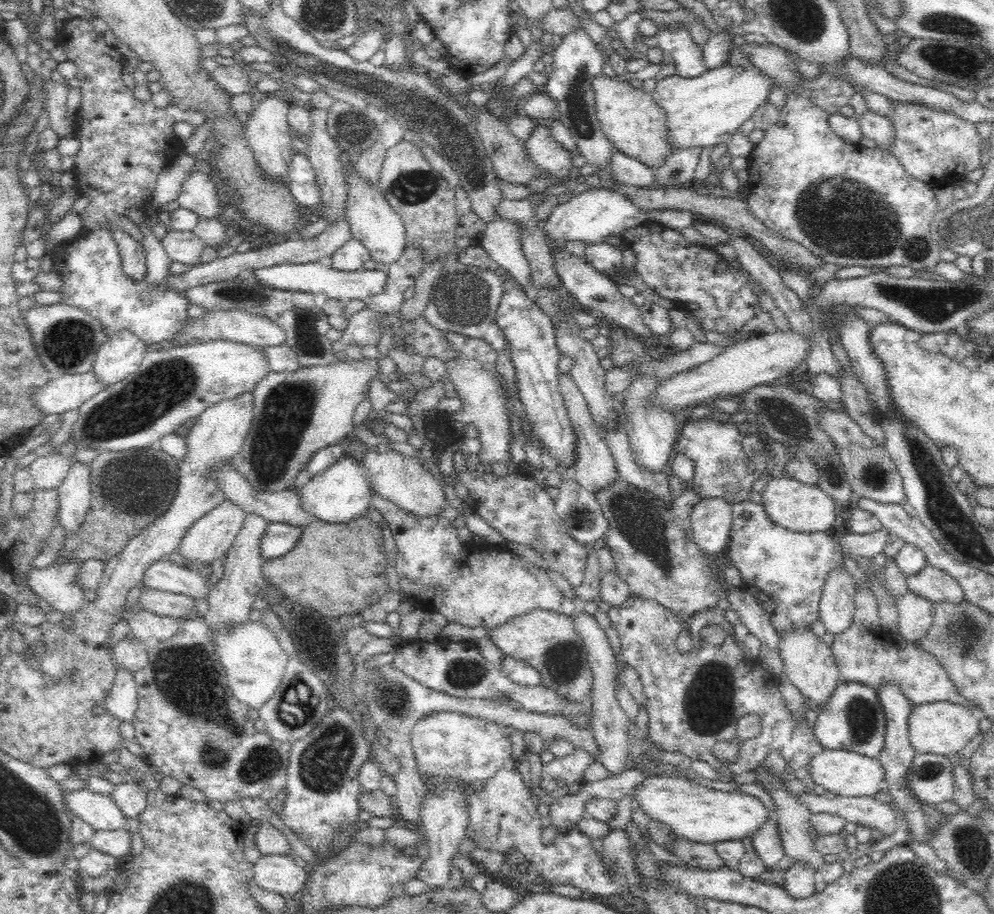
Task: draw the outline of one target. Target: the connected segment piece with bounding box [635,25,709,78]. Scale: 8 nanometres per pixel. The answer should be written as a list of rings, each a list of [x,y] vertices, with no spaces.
[[[670,25],[658,27],[659,33],[645,37],[639,34],[635,41],[644,42],[649,48],[662,49],[663,53],[671,55],[676,63],[676,76],[683,78],[697,78],[708,72],[703,56],[703,48],[693,42],[688,30],[670,29]]]

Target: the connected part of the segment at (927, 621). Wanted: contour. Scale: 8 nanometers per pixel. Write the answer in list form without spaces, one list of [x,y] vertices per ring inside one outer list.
[[[912,591],[895,599],[898,611],[898,629],[907,642],[923,640],[934,622],[933,602]]]

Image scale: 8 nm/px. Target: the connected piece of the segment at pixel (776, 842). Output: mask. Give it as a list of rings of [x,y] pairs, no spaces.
[[[772,818],[766,822],[751,836],[754,852],[760,856],[760,860],[768,870],[777,869],[778,862],[784,856],[784,847],[780,841],[778,825]]]

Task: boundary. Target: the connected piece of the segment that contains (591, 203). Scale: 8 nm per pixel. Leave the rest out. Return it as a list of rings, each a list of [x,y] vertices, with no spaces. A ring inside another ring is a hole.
[[[600,186],[578,193],[567,202],[559,204],[542,224],[542,229],[555,248],[563,248],[566,242],[582,242],[584,246],[592,246],[604,242],[608,236],[620,236],[624,230],[640,226],[647,220],[644,210],[638,210],[626,196]]]

